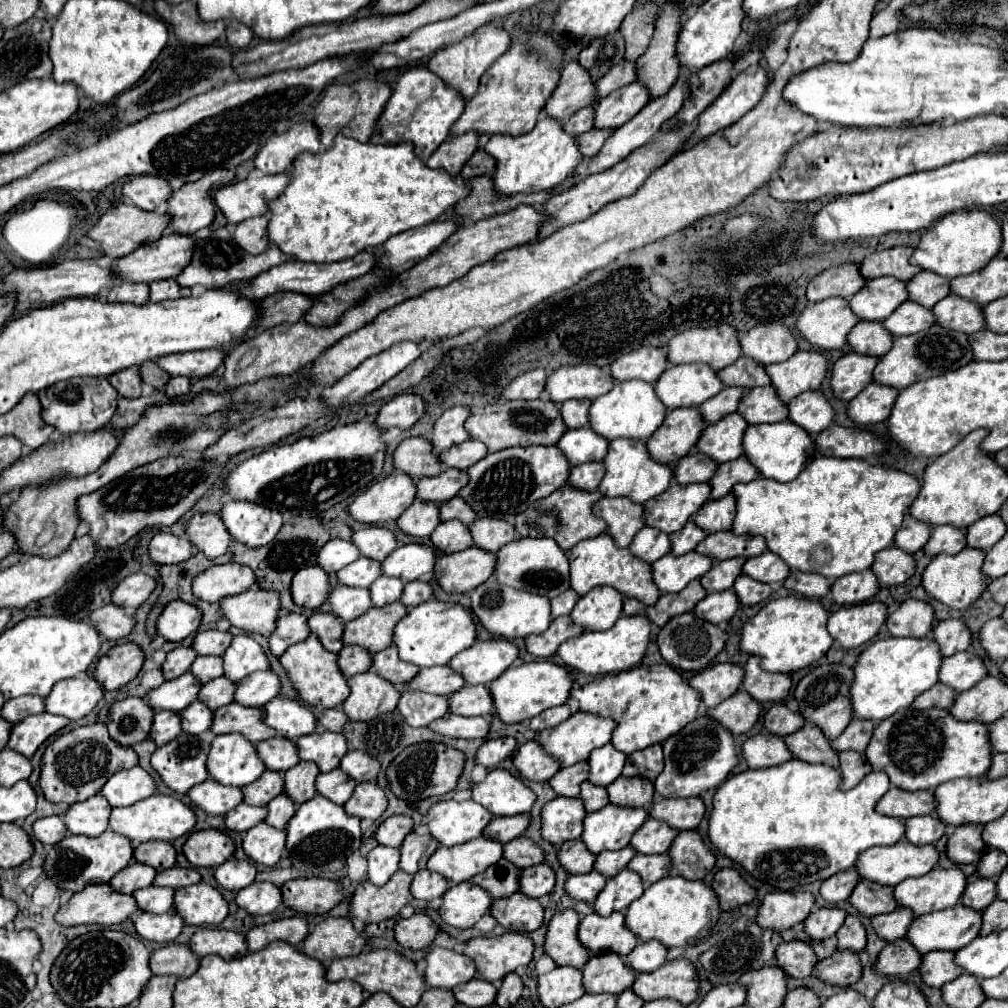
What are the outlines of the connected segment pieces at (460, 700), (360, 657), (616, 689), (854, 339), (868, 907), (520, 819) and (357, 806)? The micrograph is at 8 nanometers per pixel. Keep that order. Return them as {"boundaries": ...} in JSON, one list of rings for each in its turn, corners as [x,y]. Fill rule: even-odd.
{"boundaries":[[[[463,685],[459,691],[449,695],[449,713],[461,717],[487,717],[491,715],[491,697],[485,685]]],[[[343,647],[337,653],[339,669],[345,677],[353,677],[359,673],[365,673],[371,669],[371,653],[365,653],[365,649],[359,647]]],[[[651,665],[651,667],[633,667],[621,673],[613,673],[603,677],[599,683],[587,683],[583,687],[577,687],[571,691],[571,697],[579,701],[579,711],[583,713],[595,713],[599,717],[611,717],[617,721],[617,729],[613,731],[613,747],[621,753],[629,755],[639,749],[645,749],[655,743],[663,743],[667,737],[675,735],[681,727],[691,723],[697,717],[701,697],[695,689],[689,687],[689,683],[669,665]]],[[[859,321],[847,335],[847,345],[857,355],[883,357],[889,351],[891,335],[885,333],[881,323]]],[[[861,881],[853,889],[849,903],[865,917],[889,913],[897,907],[893,901],[893,887],[883,887],[873,881]]],[[[529,813],[513,815],[513,817],[495,817],[487,825],[487,829],[483,829],[483,837],[507,843],[507,841],[519,837],[527,825],[529,825]]],[[[359,783],[351,799],[343,805],[345,813],[359,819],[379,819],[387,807],[387,797],[377,783]]]]}

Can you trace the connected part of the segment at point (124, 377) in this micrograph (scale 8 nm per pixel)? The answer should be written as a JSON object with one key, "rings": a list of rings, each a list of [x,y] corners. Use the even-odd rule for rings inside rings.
{"rings":[[[133,367],[133,369],[123,369],[121,373],[115,373],[113,377],[109,377],[109,383],[117,389],[117,393],[121,397],[127,397],[127,399],[133,399],[133,397],[139,397],[141,395],[141,375],[139,375],[139,369]]]}

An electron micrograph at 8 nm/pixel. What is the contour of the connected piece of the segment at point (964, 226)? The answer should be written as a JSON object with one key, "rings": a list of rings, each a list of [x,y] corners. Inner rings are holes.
{"rings":[[[957,211],[941,217],[931,229],[921,235],[919,245],[911,255],[911,265],[941,277],[953,279],[983,269],[999,251],[1001,225],[985,211]]]}

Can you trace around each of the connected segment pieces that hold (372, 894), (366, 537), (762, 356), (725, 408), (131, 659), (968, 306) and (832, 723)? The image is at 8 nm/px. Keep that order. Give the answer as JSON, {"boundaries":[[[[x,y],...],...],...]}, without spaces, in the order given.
{"boundaries":[[[[397,871],[389,883],[383,887],[375,885],[359,885],[349,901],[349,919],[359,919],[361,923],[381,923],[385,919],[397,917],[399,909],[411,901],[409,881],[413,877]]],[[[383,527],[359,529],[353,533],[351,543],[359,549],[359,553],[363,557],[369,557],[375,561],[383,561],[397,547],[395,535]]],[[[777,323],[757,325],[747,333],[739,335],[741,353],[759,365],[779,363],[789,359],[797,351],[797,341],[793,333]]],[[[725,387],[723,391],[719,391],[717,395],[713,395],[709,401],[701,403],[697,409],[703,417],[705,423],[717,423],[721,417],[737,411],[737,401],[741,399],[741,393],[745,389],[733,389],[733,387]]],[[[123,643],[111,647],[99,661],[93,679],[101,683],[105,691],[115,691],[127,685],[141,671],[143,651],[135,643]]],[[[947,295],[941,299],[933,309],[937,325],[953,331],[961,331],[965,335],[971,335],[975,331],[983,329],[983,313],[981,307],[977,307],[971,301],[965,301],[957,295]]],[[[833,663],[833,665],[819,665],[809,675],[805,675],[795,687],[795,699],[799,703],[799,713],[805,721],[813,723],[823,731],[827,739],[835,739],[843,733],[853,717],[849,717],[849,681],[851,667]]]]}

